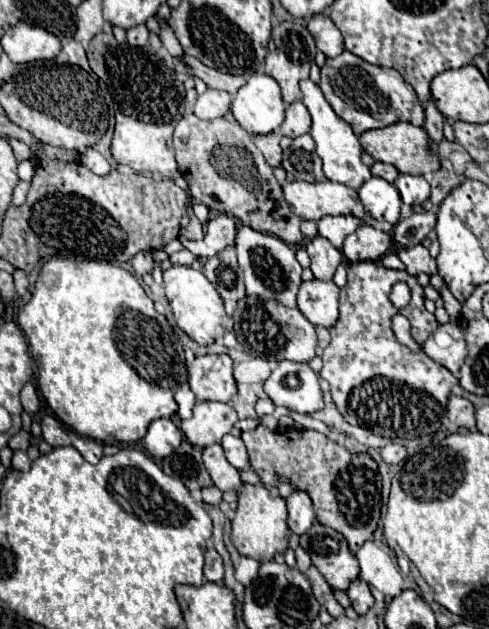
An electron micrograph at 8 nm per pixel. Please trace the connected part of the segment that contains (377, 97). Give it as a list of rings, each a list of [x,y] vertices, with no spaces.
[[[343,51],[335,59],[327,59],[323,67],[325,79],[329,83],[321,83],[321,91],[333,111],[345,119],[357,135],[369,129],[381,129],[393,125],[397,121],[407,121],[411,125],[423,127],[425,125],[425,111],[409,83],[401,79],[401,75],[393,69],[383,69],[363,61],[361,57]]]

